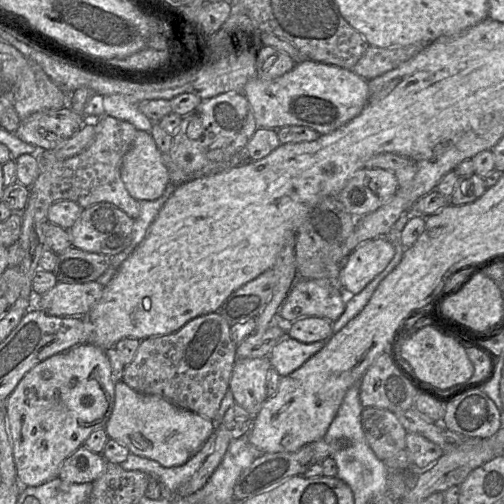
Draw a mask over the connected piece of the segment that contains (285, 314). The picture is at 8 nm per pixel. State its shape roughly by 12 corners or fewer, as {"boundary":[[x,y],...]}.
{"boundary":[[298,279],[280,310],[285,325],[307,316],[334,322],[346,294],[329,281]]}

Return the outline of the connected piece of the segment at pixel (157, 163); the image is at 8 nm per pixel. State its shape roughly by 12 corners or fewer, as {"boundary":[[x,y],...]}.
{"boundary":[[138,131],[121,178],[135,200],[156,200],[169,175],[150,133]]}

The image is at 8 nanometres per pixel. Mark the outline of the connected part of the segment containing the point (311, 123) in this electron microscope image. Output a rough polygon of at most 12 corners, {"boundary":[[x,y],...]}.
{"boundary":[[306,60],[243,94],[257,128],[325,135],[361,113],[368,81]]}

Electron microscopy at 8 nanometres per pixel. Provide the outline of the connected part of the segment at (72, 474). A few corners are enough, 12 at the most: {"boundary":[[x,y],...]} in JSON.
{"boundary":[[82,445],[64,460],[58,478],[93,483],[107,461]]}

